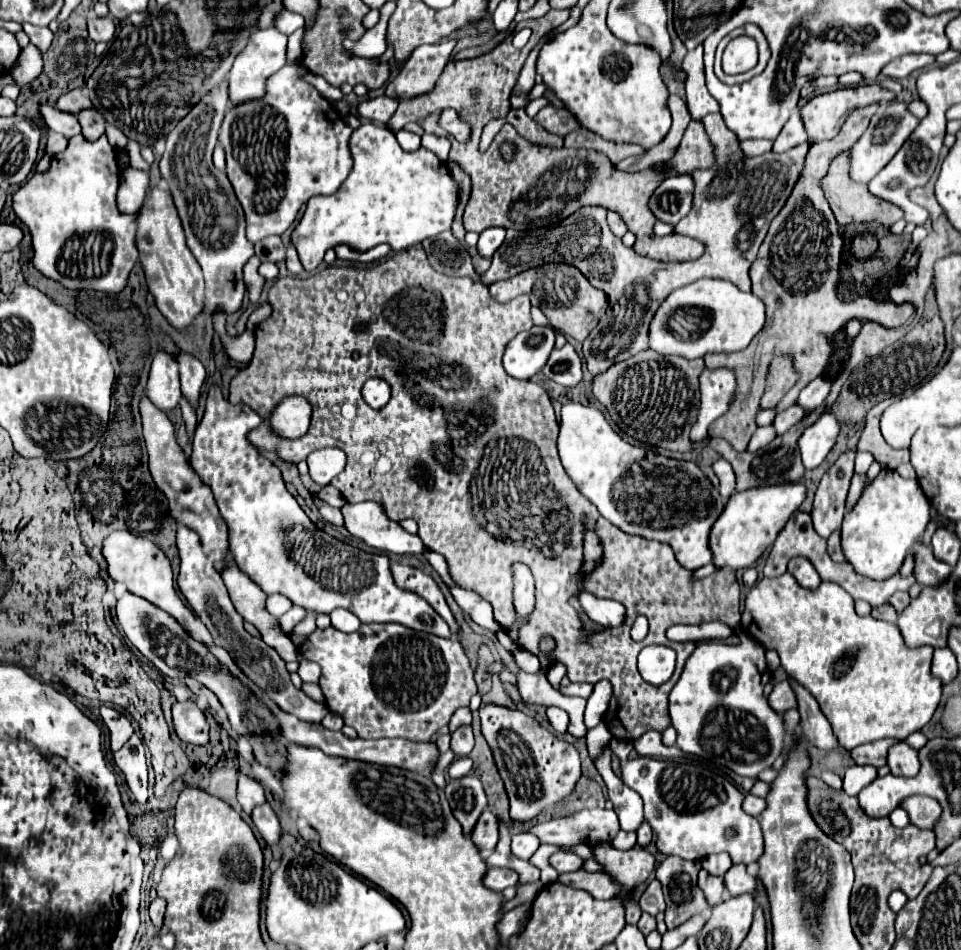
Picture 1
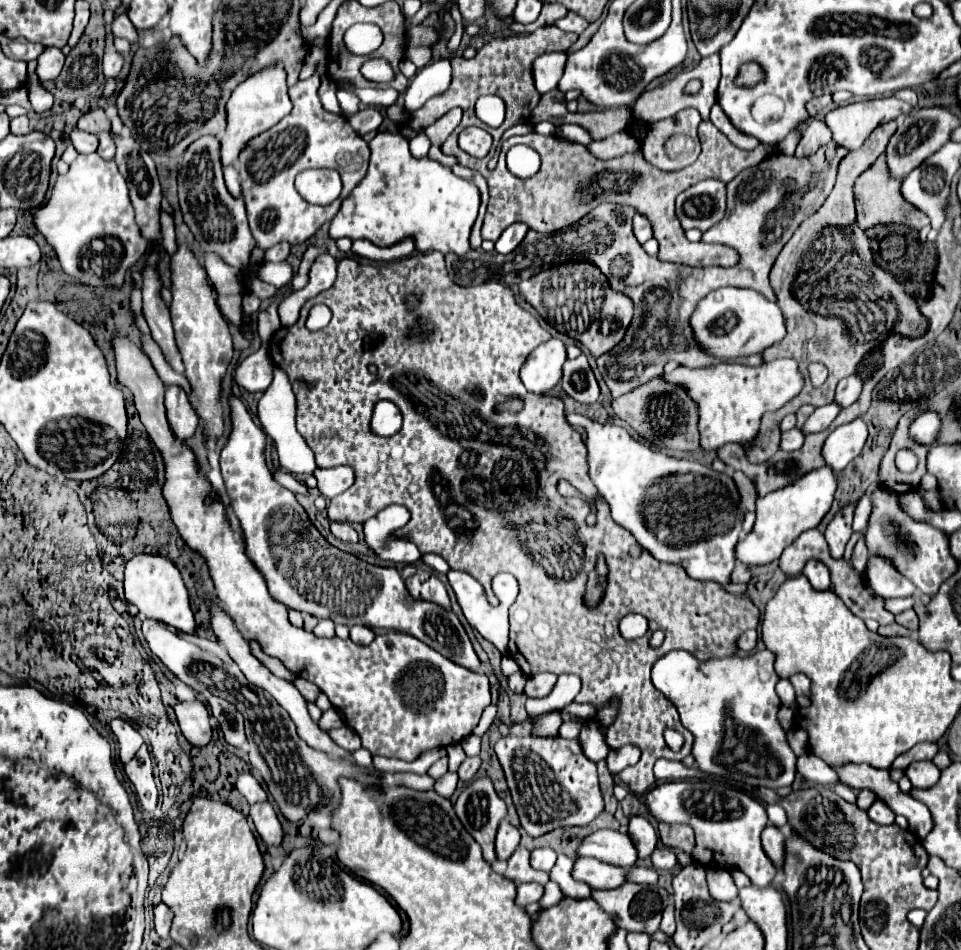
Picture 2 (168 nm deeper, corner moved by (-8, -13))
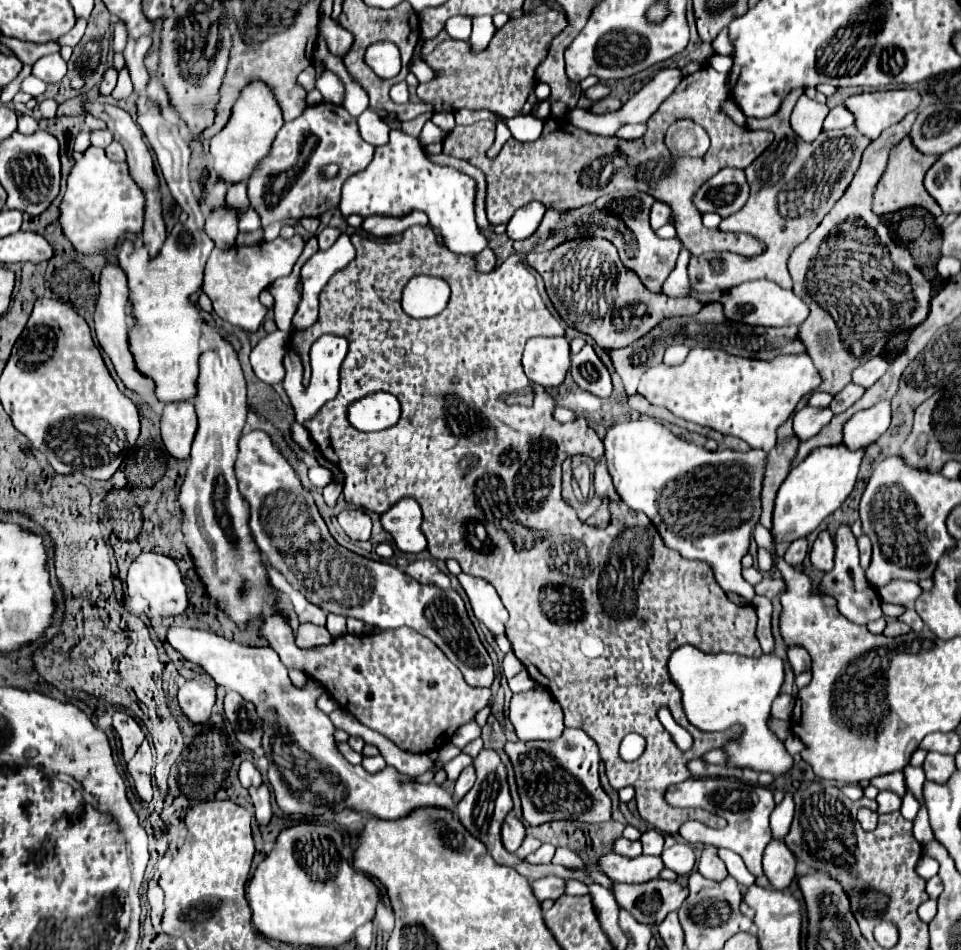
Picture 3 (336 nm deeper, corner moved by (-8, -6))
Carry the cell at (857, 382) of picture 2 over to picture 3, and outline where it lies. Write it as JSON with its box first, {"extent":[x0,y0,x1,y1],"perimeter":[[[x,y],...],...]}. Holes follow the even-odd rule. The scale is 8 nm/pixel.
{"extent":[852,357,888,387],"perimeter":[[[872,357],[870,361],[866,361],[864,365],[858,365],[854,371],[852,371],[852,383],[856,385],[862,385],[862,387],[870,387],[872,383],[876,383],[884,371],[888,369],[888,361],[884,357]]]}

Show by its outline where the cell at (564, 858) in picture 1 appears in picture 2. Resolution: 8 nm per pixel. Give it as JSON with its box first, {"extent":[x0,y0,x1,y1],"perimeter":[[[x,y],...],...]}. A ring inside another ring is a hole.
{"extent":[572,858,628,890],"perimeter":[[[578,858],[576,864],[574,864],[572,876],[576,880],[590,884],[594,890],[620,888],[620,884],[626,882],[628,870],[616,868],[612,864],[604,864],[600,860],[592,860],[592,858]]]}

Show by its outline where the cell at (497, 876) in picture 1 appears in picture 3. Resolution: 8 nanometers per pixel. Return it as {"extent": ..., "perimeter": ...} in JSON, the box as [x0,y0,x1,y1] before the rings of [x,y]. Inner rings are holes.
{"extent":[532,877,564,901],"perimeter":[[[542,877],[532,883],[532,891],[538,901],[558,899],[564,893],[564,881],[560,877]]]}

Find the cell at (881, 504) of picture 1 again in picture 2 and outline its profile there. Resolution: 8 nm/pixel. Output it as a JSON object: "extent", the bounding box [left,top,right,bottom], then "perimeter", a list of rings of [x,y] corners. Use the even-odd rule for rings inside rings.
{"extent":[868,556,916,598],"perimeter":[[[876,556],[868,558],[868,584],[880,598],[908,598],[916,592],[916,586],[908,578],[900,576],[888,560]]]}

